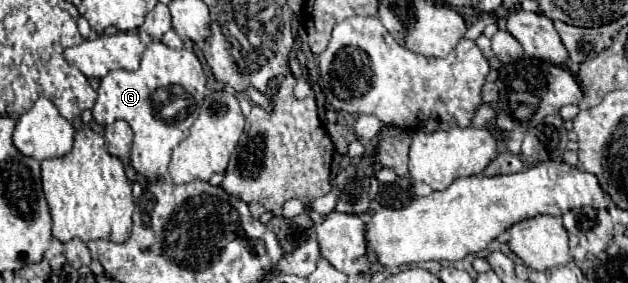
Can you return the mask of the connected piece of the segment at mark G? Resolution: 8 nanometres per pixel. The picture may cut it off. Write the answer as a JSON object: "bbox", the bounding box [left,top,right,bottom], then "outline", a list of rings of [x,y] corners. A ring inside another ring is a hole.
{"bbox":[92,40,206,180],"outline":[[[154,40],[146,46],[136,72],[112,70],[100,80],[92,114],[102,126],[114,120],[126,120],[134,132],[130,150],[134,170],[148,180],[158,180],[166,176],[174,146],[190,134],[204,96],[206,76],[196,54],[186,48],[172,50],[160,40]]]}

